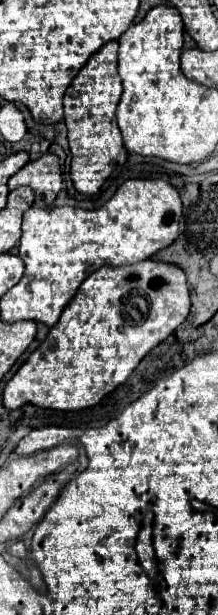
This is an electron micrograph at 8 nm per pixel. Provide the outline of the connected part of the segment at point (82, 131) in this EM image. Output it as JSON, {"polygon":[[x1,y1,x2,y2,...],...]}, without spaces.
{"polygon":[[117,41,101,47,99,53,91,55,87,65,77,73,77,77,67,87,65,105,65,125,69,129,69,149,71,149,71,179,79,193,95,195,105,179,111,175,115,159,123,149,123,139,115,121,115,109,121,97,121,79,117,75]]}

